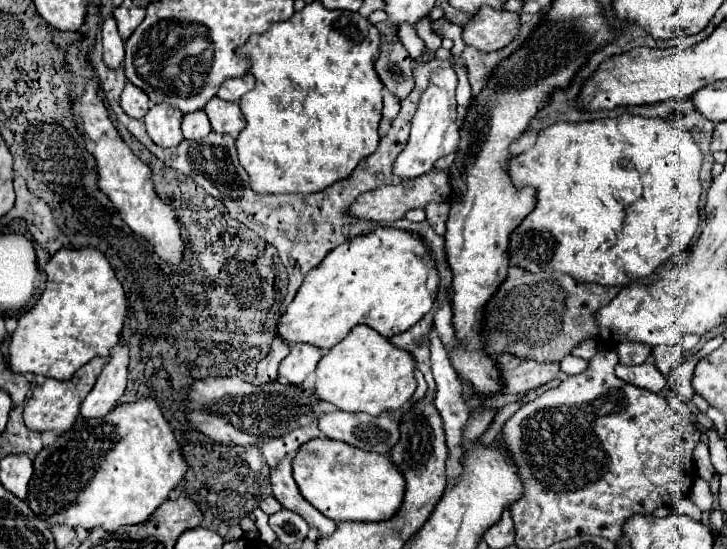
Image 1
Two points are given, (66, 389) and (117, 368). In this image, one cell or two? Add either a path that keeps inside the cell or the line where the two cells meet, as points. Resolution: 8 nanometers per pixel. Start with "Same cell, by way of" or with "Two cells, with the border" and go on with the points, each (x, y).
Two cells, with the border (79, 418), (81, 404), (93, 389), (105, 364), (110, 361), (109, 355)

